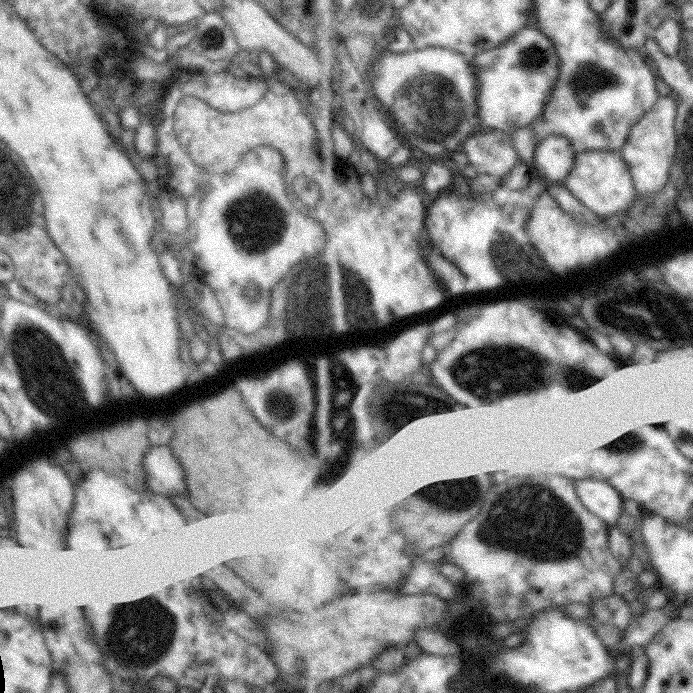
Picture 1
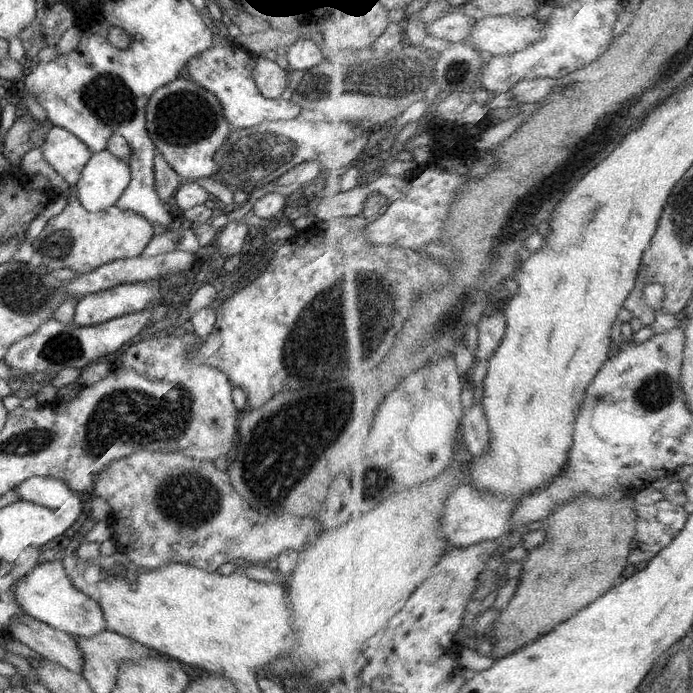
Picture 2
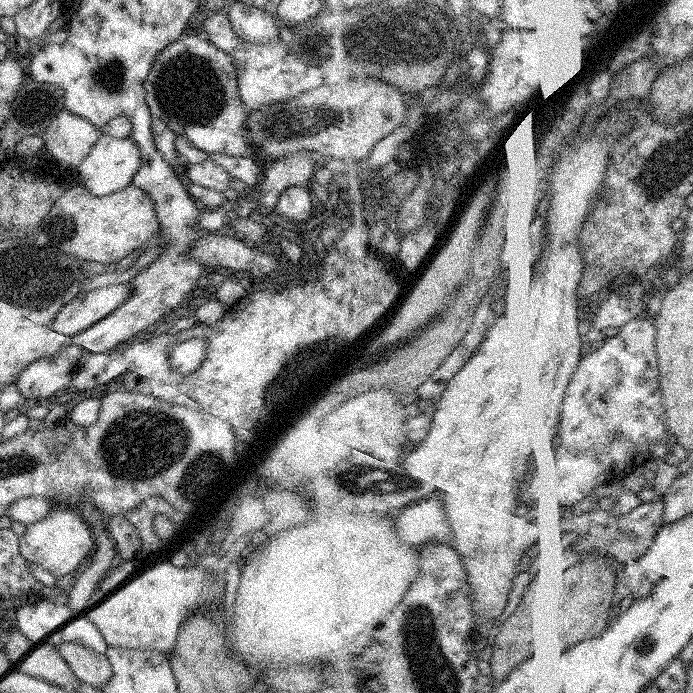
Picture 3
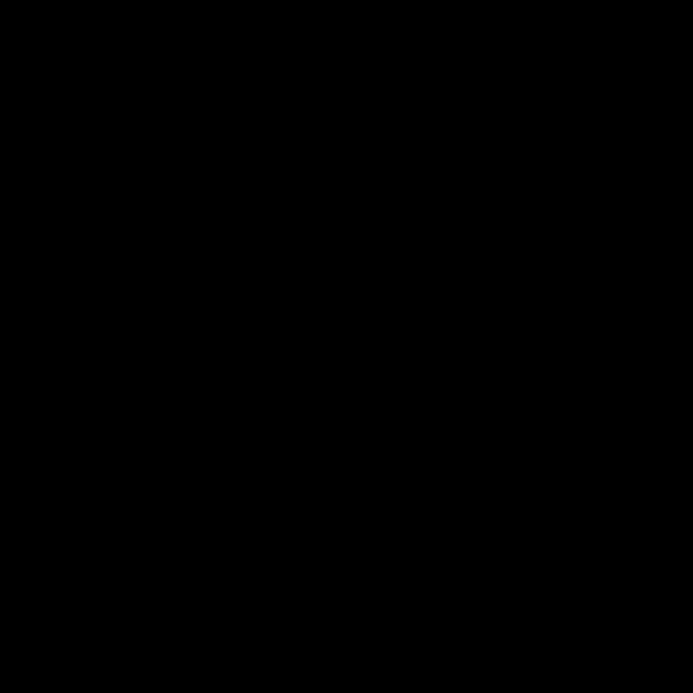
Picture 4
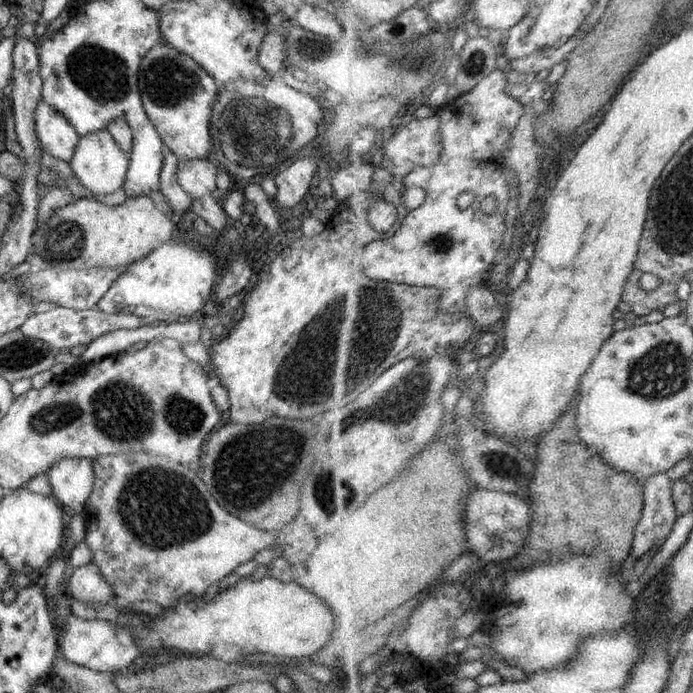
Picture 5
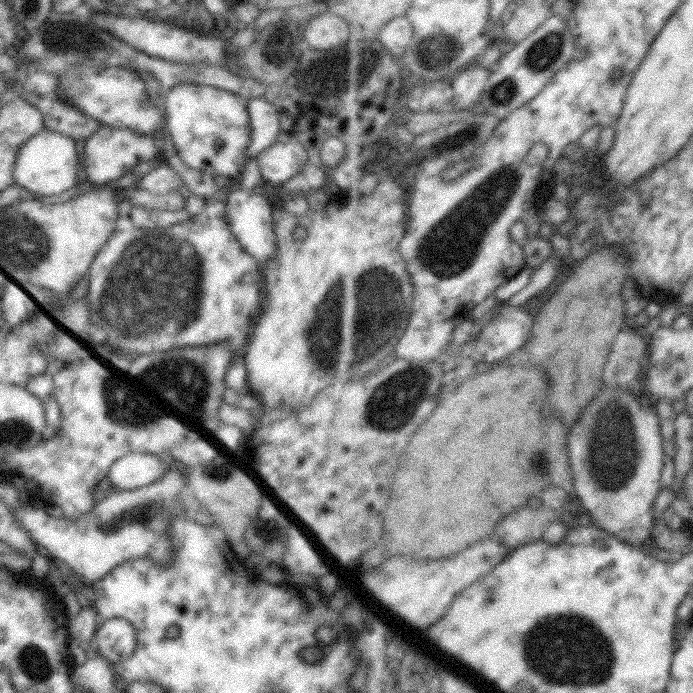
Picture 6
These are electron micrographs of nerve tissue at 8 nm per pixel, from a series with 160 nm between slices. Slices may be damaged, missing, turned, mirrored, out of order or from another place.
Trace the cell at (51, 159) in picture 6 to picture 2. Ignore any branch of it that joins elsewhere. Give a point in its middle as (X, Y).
(103, 179)

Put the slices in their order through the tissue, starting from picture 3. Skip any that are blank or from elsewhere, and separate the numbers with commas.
3, 2, 5, 1, 6

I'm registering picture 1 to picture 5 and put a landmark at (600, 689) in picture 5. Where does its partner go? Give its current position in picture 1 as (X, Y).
(112, 667)

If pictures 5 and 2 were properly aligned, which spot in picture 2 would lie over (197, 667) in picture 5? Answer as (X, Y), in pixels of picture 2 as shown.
(199, 659)

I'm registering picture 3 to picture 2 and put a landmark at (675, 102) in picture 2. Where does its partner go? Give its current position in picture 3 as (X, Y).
(619, 63)

